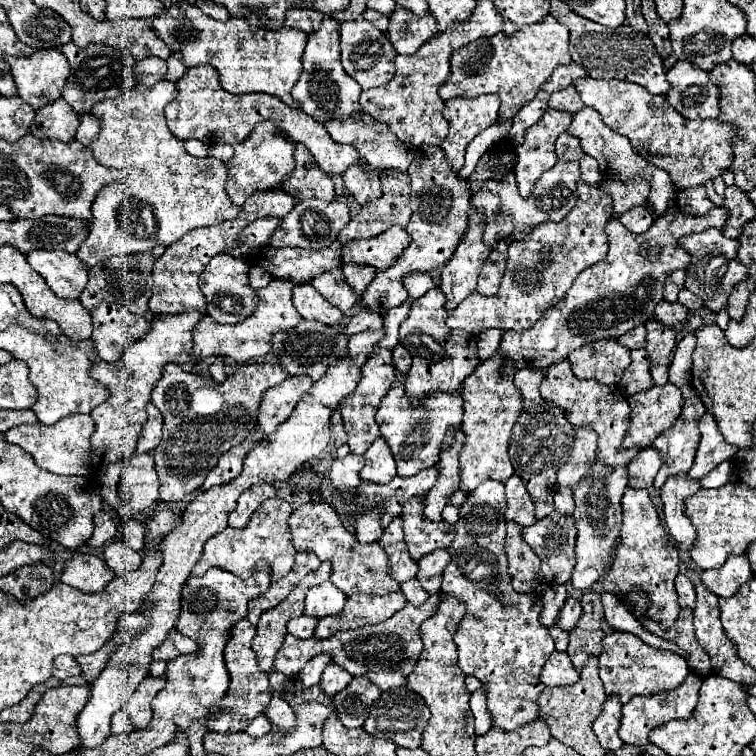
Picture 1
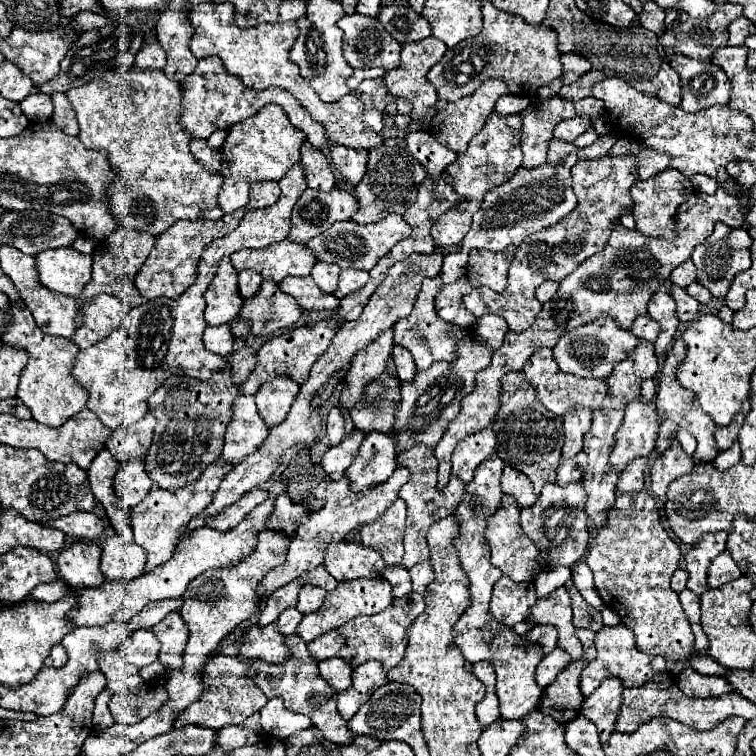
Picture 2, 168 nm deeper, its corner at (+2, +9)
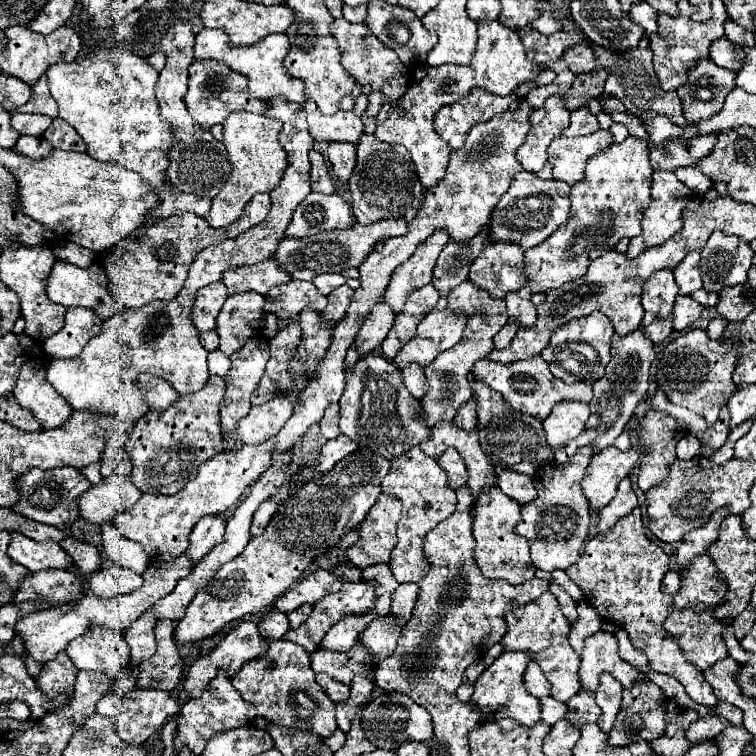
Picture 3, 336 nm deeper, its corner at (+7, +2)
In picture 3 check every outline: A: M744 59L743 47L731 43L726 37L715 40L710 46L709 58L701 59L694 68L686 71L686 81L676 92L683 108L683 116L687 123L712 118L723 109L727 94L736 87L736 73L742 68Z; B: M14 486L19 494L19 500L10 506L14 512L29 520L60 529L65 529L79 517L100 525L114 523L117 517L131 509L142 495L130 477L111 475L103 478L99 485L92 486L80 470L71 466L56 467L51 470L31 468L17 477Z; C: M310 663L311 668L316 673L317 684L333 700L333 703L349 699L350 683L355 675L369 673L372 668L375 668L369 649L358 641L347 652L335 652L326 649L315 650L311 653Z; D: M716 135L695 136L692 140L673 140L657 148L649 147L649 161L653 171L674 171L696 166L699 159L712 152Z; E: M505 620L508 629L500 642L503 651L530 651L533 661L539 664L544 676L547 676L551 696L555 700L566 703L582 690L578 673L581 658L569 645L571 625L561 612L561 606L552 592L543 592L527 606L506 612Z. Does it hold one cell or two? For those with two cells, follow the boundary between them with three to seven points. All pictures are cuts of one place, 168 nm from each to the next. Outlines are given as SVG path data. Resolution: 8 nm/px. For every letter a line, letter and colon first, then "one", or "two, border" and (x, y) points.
A: two, border (707, 59), (722, 66), (736, 72)
B: two, border (92, 487), (88, 488), (78, 498), (78, 512), (80, 516)
C: two, border (316, 673), (328, 673), (349, 685)
D: one
E: one

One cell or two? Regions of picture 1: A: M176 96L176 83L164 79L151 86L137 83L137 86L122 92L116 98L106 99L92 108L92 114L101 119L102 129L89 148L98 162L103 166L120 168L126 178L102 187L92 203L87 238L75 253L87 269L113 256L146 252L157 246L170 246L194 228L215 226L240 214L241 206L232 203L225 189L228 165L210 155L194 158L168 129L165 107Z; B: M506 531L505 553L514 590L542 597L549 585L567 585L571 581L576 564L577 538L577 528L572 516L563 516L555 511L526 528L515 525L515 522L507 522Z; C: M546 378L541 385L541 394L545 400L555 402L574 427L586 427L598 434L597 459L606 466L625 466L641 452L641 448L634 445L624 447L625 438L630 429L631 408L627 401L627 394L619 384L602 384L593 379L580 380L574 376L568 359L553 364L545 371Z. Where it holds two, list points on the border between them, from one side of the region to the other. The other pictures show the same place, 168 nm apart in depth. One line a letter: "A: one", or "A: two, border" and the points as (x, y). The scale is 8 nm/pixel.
A: one
B: two, border (522, 528), (520, 531), (521, 537), (539, 558), (540, 571), (549, 584)
C: one

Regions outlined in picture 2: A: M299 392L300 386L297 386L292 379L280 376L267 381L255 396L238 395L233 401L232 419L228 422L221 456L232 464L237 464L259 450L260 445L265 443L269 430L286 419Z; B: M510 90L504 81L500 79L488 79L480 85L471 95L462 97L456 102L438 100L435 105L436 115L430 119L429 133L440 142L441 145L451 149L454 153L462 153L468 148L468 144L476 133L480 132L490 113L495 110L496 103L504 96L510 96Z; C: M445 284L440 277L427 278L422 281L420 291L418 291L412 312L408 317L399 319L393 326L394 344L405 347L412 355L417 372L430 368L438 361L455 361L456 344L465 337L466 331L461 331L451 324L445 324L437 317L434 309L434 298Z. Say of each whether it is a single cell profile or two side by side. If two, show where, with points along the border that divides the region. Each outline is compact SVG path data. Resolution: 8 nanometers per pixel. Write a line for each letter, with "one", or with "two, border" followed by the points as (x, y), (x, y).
A: two, border (255, 396), (254, 403), (257, 413), (268, 430)
B: one
C: one

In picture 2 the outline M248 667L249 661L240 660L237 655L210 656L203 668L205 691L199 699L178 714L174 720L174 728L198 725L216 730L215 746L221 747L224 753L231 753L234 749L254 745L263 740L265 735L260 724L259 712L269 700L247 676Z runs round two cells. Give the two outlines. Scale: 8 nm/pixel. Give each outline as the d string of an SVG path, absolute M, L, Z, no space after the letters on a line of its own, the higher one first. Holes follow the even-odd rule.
M237 655L210 656L203 668L205 691L199 699L193 701L178 714L174 720L174 728L182 729L185 725L198 725L207 729L219 730L224 726L240 724L247 717L260 712L269 700L262 690L256 687L254 681L247 676L248 667L249 661L240 660Z
M257 712L240 724L216 730L215 746L221 747L224 753L231 753L234 749L260 742L265 737L260 719L260 713Z

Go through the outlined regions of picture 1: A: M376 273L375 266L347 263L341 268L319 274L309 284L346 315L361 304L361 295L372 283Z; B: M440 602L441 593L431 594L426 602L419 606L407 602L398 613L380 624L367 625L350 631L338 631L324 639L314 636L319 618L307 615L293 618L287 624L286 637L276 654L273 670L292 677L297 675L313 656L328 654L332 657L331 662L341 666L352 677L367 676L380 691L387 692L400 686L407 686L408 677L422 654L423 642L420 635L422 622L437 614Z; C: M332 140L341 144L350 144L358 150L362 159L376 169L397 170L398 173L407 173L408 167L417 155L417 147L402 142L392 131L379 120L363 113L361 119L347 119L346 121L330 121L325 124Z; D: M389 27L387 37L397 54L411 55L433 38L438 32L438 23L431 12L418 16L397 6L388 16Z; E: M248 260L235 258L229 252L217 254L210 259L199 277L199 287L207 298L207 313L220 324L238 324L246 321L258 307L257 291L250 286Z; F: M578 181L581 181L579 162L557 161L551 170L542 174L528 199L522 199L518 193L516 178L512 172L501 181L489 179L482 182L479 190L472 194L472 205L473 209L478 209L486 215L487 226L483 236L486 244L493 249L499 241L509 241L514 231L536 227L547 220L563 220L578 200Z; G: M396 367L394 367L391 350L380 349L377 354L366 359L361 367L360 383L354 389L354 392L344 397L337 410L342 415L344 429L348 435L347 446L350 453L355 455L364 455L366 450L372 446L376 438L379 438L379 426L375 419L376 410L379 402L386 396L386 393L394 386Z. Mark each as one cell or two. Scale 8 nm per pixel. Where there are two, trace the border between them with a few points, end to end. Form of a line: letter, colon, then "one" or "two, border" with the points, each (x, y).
A: two, border (342, 267), (341, 271), (345, 280), (360, 295)
B: two, border (287, 633), (289, 632), (298, 638), (313, 636)
C: one
D: one
E: one
F: one
G: one

